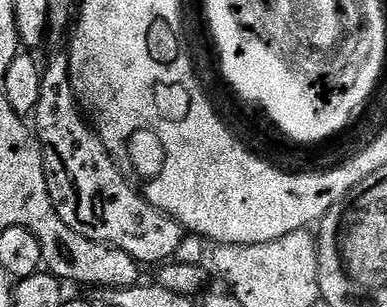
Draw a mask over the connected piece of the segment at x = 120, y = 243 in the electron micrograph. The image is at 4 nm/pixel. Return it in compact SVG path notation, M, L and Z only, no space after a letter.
M60 54L60 56L53 57L43 68L41 98L33 113L33 131L39 147L43 149L43 169L47 175L49 198L61 222L65 222L69 230L81 234L81 238L108 244L117 250L125 250L125 254L129 254L143 266L147 264L162 266L174 261L177 246L181 245L185 235L183 225L151 205L134 183L127 184L128 177L124 169L120 168L115 163L115 159L107 153L99 133L85 119L79 107L79 101L75 99L66 55Z

